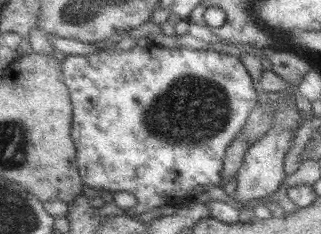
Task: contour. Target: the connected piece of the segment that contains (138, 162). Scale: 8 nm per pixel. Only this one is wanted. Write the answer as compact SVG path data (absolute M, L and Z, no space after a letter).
M119 44L118 46L103 46L103 50L99 51L98 53L93 53L92 55L69 55L67 58L63 60L63 70L65 71L65 80L67 81L67 84L70 86L71 89L71 96L73 97L73 102L75 105L75 122L74 122L74 139L77 143L78 149L79 149L79 160L78 164L81 167L81 174L83 175L83 179L85 180L85 183L91 186L92 188L98 189L105 189L110 192L116 192L118 191L128 191L132 192L135 197L138 199L138 205L134 206L130 213L134 216L139 215L140 213L148 213L148 211L152 211L154 207L161 208L164 205L172 205L176 207L183 207L187 203L190 203L194 201L194 191L198 189L198 187L202 187L202 185L216 185L220 186L222 185L223 181L223 171L225 168L225 159L227 158L227 155L229 154L229 149L232 143L234 143L234 140L237 138L238 135L240 135L244 128L248 125L248 122L250 121L250 117L252 117L252 114L254 111L256 111L256 108L260 104L260 96L253 94L252 89L252 75L250 75L250 71L246 69L246 65L244 65L244 61L240 59L239 57L229 55L228 53L221 53L216 50L197 50L197 49L190 49L188 47L182 47L178 49L168 49L161 47L159 45L156 45L154 47L139 47L137 45L132 44Z

